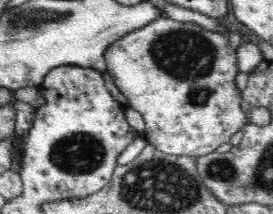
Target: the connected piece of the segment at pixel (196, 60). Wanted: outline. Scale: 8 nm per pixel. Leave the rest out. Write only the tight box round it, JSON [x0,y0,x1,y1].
[103,16,249,158]

